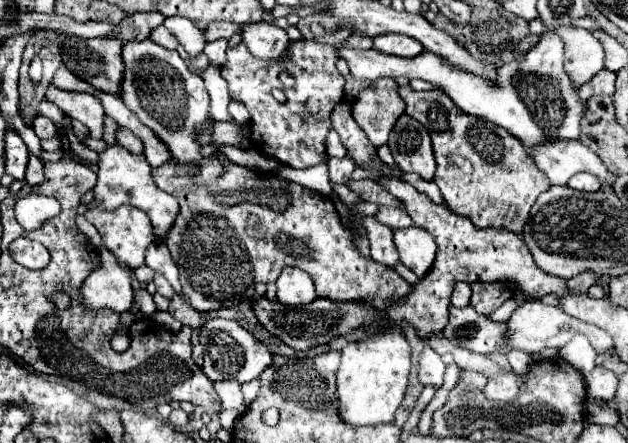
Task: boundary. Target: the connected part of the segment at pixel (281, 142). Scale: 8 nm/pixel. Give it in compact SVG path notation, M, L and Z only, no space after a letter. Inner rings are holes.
M314 40L292 42L284 62L258 60L246 50L244 42L236 48L228 48L228 62L222 66L222 78L228 82L230 100L244 104L252 114L250 140L256 150L292 168L310 168L324 162L326 134L332 128L330 114L334 106L344 100L346 84L336 68L336 60L338 52L334 46ZM280 72L288 72L296 80L292 88L282 88L288 96L286 104L278 104L270 94L272 88L280 86Z

